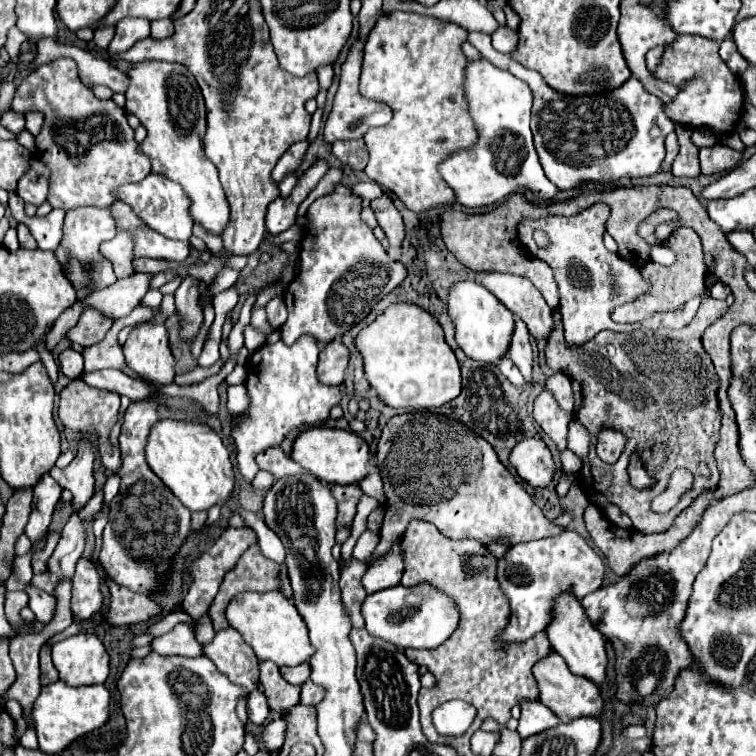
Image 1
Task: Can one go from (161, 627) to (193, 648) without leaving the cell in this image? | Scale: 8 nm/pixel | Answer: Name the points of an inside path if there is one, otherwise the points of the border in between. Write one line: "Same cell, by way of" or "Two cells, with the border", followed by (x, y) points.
Two cells, with the border (155, 638), (168, 634), (179, 623), (188, 624), (188, 626), (192, 628), (192, 631), (194, 632), (195, 636)

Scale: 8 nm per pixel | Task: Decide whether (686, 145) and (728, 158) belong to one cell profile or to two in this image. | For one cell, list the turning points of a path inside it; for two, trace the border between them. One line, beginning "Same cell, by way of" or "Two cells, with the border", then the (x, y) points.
Two cells, with the border (700, 148), (698, 158), (700, 161), (700, 171), (702, 174)

